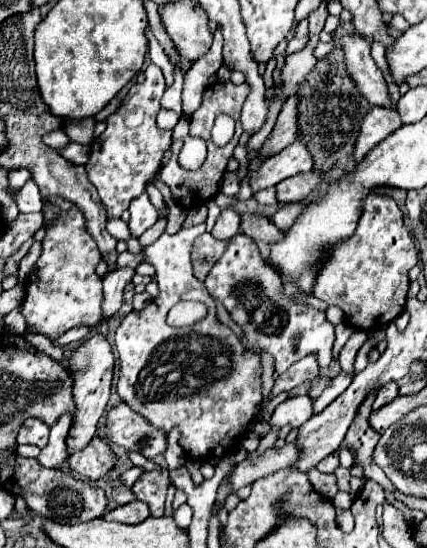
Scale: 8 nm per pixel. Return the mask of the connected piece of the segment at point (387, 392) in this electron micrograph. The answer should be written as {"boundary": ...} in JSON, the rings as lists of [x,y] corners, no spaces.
{"boundary":[[[388,382],[386,386],[382,386],[382,388],[378,390],[376,400],[374,400],[374,408],[380,408],[380,406],[392,402],[396,396],[398,396],[398,384],[396,384],[396,382]]]}

